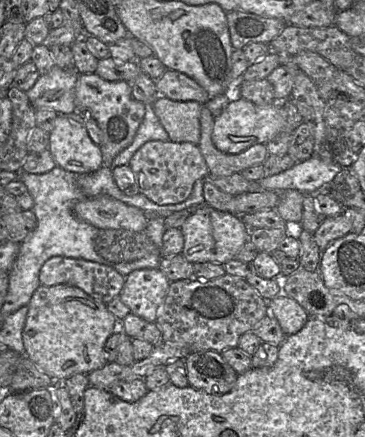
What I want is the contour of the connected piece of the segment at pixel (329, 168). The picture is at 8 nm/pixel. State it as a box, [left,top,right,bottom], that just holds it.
[257,155,341,195]

